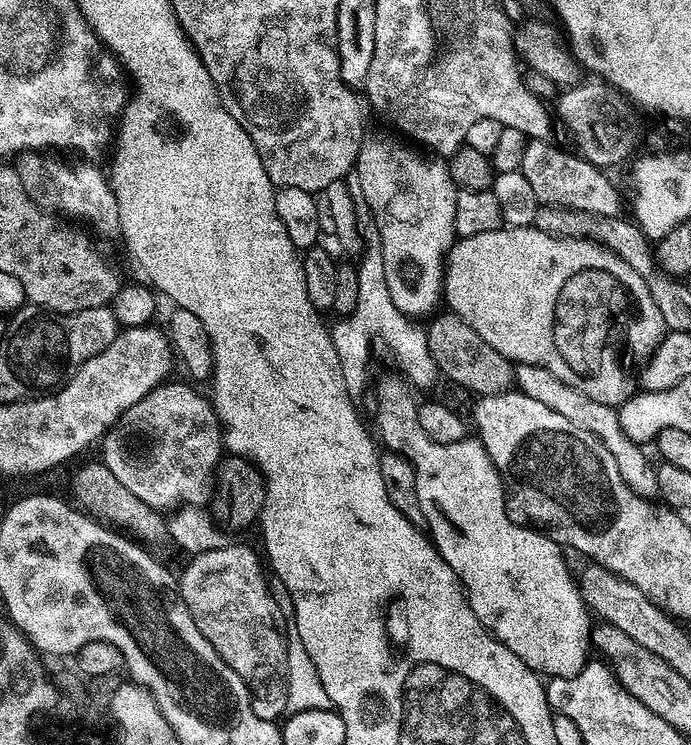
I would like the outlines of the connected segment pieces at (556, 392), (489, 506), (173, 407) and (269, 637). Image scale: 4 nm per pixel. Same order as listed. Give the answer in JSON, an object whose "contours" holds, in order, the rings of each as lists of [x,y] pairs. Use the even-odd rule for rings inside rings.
{"contours":[[[[521,364],[521,365],[519,365],[519,366],[517,367],[516,372],[517,372],[517,375],[519,376],[519,378],[517,379],[517,383],[516,383],[517,389],[518,389],[519,391],[524,392],[524,393],[525,393],[528,397],[530,397],[530,398],[537,399],[538,402],[545,403],[546,406],[548,406],[548,407],[549,407],[550,409],[552,409],[552,410],[557,411],[558,414],[565,415],[565,417],[566,417],[567,419],[569,419],[569,421],[570,421],[571,423],[573,423],[573,425],[574,425],[575,427],[577,427],[577,428],[579,428],[579,429],[581,429],[581,430],[583,430],[583,431],[585,431],[585,432],[587,432],[587,433],[592,433],[592,434],[594,434],[600,441],[602,441],[603,445],[606,446],[606,450],[609,450],[609,451],[610,451],[610,456],[611,456],[612,458],[614,458],[614,460],[615,460],[615,465],[616,465],[616,467],[618,468],[618,474],[621,475],[622,480],[623,480],[624,482],[626,482],[627,484],[632,484],[632,483],[635,482],[635,480],[638,479],[639,477],[645,477],[646,475],[648,475],[648,474],[650,473],[651,468],[652,468],[652,464],[651,464],[651,466],[650,466],[650,464],[649,464],[649,462],[648,462],[645,454],[643,453],[643,452],[644,452],[643,447],[642,447],[641,445],[636,444],[635,442],[633,442],[632,439],[626,438],[624,432],[621,430],[619,413],[618,413],[611,405],[606,405],[606,404],[594,402],[593,399],[590,399],[590,398],[586,397],[586,396],[585,396],[584,394],[582,394],[580,391],[576,391],[576,390],[574,390],[572,387],[566,386],[565,383],[562,383],[561,380],[558,380],[558,379],[554,378],[553,375],[550,375],[550,374],[546,374],[546,375],[545,375],[544,368],[542,368],[542,367],[535,367],[535,366],[533,366],[533,364]],[[544,375],[545,375],[545,378],[544,378],[545,381],[544,381],[544,382],[536,382],[536,383],[534,383],[533,385],[530,384],[526,379],[524,379],[524,376],[541,376],[541,377],[543,377]]],[[[396,374],[377,386],[378,440],[387,449],[404,455],[412,462],[413,470],[416,471],[418,502],[425,515],[430,539],[460,579],[460,585],[468,597],[468,605],[484,628],[497,640],[501,640],[510,651],[518,654],[518,658],[522,658],[522,662],[526,662],[526,666],[530,666],[538,674],[548,678],[578,674],[590,660],[590,613],[580,597],[577,577],[572,577],[572,572],[564,561],[565,549],[554,543],[543,531],[523,523],[515,524],[508,517],[510,508],[506,503],[500,472],[493,468],[490,454],[484,453],[483,444],[461,442],[439,445],[438,442],[428,440],[425,430],[419,426],[418,404],[417,401],[412,401],[412,394],[414,392],[408,380]]],[[[158,385],[142,398],[104,435],[102,462],[146,506],[157,510],[177,506],[203,505],[214,488],[216,465],[222,459],[220,420],[207,395],[199,396],[193,385]]],[[[228,542],[223,548],[195,553],[190,559],[192,561],[185,566],[184,573],[179,573],[178,591],[186,610],[190,610],[190,618],[194,618],[194,626],[202,630],[202,638],[214,646],[222,662],[226,662],[226,666],[230,666],[230,670],[234,670],[234,674],[238,674],[247,686],[248,693],[252,695],[254,714],[276,722],[288,712],[286,637],[282,627],[282,610],[276,601],[273,585],[268,585],[270,576],[265,561],[257,549],[256,552],[244,544]]]]}

